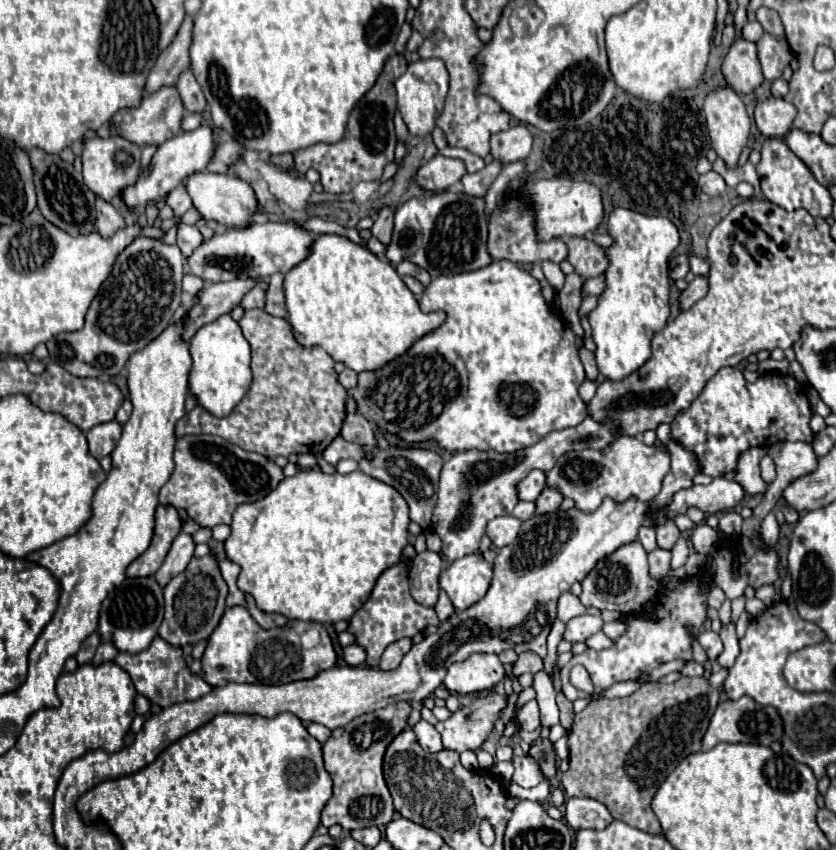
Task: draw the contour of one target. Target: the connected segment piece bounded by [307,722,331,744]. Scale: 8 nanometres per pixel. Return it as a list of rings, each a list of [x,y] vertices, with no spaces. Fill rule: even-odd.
[[[315,722],[307,724],[307,730],[309,730],[309,734],[311,734],[313,738],[317,738],[321,744],[331,736],[331,730],[329,730],[329,728],[325,728],[325,726],[321,726],[321,724],[315,724]]]

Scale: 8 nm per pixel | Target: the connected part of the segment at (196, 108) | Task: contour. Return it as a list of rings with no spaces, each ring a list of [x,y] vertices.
[[[187,68],[185,72],[181,72],[175,88],[179,90],[181,94],[181,100],[183,100],[183,106],[187,112],[203,112],[205,110],[205,96],[201,92],[201,86],[197,84],[191,68]]]

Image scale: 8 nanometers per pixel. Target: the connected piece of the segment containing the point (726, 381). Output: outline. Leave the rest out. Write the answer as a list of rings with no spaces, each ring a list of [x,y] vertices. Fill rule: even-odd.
[[[721,368],[701,390],[701,394],[691,402],[687,410],[681,410],[675,420],[671,422],[671,436],[679,442],[685,450],[693,452],[699,460],[699,468],[707,476],[725,476],[735,470],[739,456],[753,446],[771,446],[783,440],[801,440],[811,442],[813,430],[809,428],[811,420],[809,400],[801,390],[793,390],[787,386],[785,376],[759,376],[755,382],[747,382],[739,368]]]

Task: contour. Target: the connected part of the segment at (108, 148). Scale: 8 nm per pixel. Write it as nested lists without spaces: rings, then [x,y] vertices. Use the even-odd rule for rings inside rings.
[[[109,136],[109,138],[93,138],[89,142],[85,142],[83,146],[83,182],[85,186],[101,196],[103,200],[111,202],[113,198],[117,198],[129,184],[137,182],[137,176],[141,172],[139,160],[141,160],[141,148],[121,136]]]

